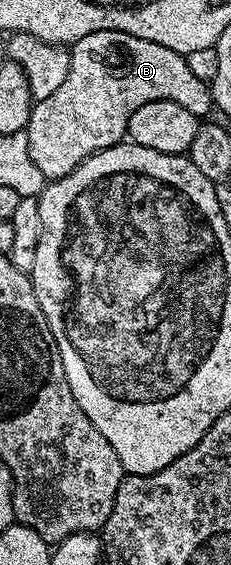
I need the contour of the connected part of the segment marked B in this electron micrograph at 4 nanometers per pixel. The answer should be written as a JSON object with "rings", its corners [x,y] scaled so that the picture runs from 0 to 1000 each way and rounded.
{"rings":[[[420,53],[303,80],[307,108],[281,145],[212,173],[147,179],[108,228],[126,280],[208,319],[260,319],[355,283],[485,262],[550,239],[576,195],[628,181],[727,177],[801,188],[818,202],[896,209],[922,198],[909,147],[818,124],[797,94],[576,67],[506,53]]]}

